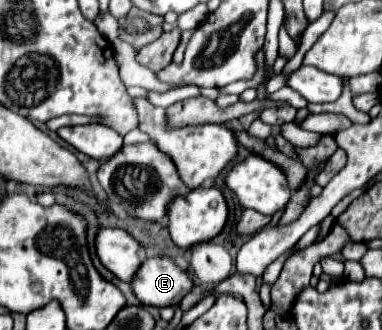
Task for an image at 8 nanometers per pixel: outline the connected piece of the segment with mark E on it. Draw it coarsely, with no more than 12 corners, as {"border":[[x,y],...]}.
{"border":[[165,256],[145,260],[131,280],[155,308],[181,302],[193,280]]}

